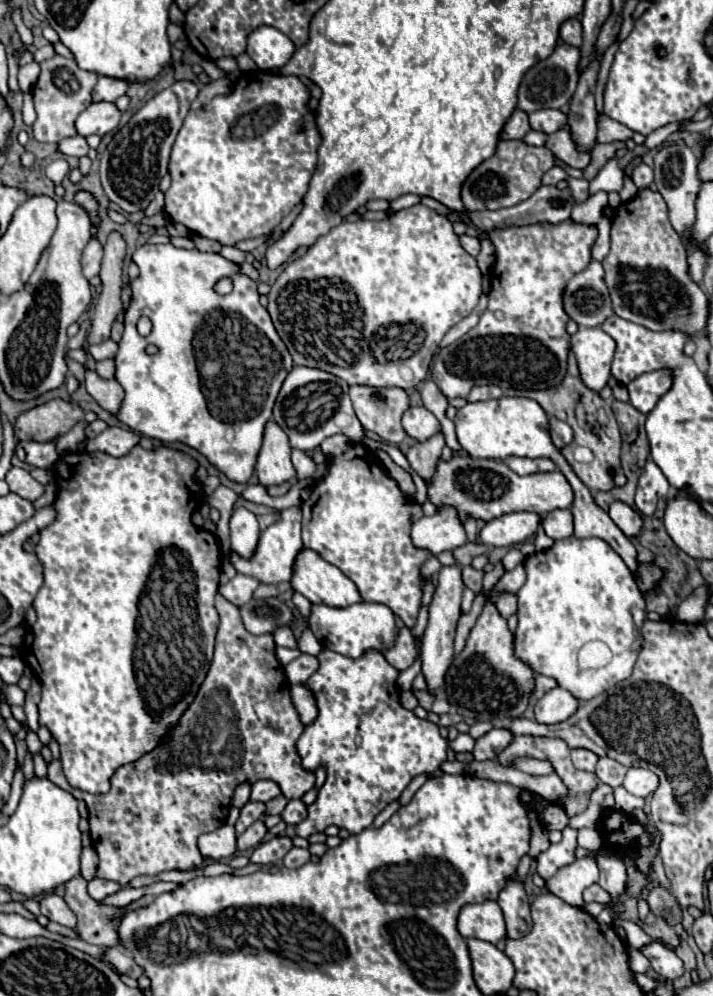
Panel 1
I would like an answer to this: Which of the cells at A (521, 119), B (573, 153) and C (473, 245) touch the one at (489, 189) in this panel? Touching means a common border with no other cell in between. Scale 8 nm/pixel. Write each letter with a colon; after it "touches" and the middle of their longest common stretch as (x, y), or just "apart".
A: touches (511, 139)
B: touches (551, 151)
C: apart

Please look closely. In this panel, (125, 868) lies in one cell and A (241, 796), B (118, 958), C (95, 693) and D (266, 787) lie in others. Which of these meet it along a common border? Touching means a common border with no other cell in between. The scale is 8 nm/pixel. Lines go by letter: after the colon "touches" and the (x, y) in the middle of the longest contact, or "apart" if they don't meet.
A: touches (235, 789)
B: apart
C: touches (169, 733)
D: touches (271, 780)

